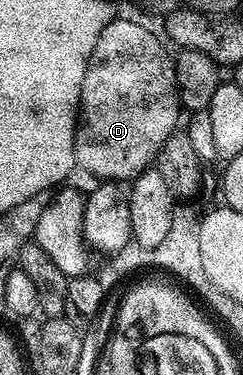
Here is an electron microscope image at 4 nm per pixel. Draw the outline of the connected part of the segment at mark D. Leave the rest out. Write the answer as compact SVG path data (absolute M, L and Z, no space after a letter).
M124 20L117 25L111 25L96 39L96 48L92 48L92 56L88 60L88 72L84 72L84 84L82 85L82 105L80 107L80 125L74 134L74 160L79 167L82 166L90 174L95 174L98 180L133 180L142 174L145 170L151 169L155 165L155 158L163 147L164 142L168 140L169 134L179 129L178 110L180 103L178 101L178 85L176 84L176 72L174 71L174 58L172 54L162 47L163 39L153 34L148 27L141 21L131 24Z

